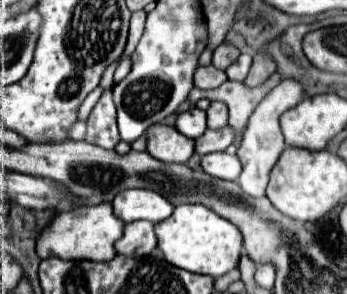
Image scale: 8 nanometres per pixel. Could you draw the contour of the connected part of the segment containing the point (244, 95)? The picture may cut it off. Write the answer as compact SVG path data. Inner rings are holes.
M227 80L225 84L221 84L215 90L199 90L195 88L189 96L189 100L195 104L199 98L209 98L211 102L219 100L225 102L229 108L229 126L237 128L239 136L243 134L249 114L251 114L251 90L255 88L247 88L243 82L231 82Z

